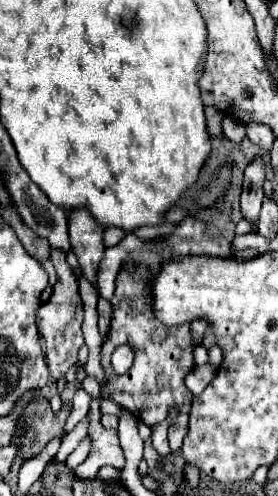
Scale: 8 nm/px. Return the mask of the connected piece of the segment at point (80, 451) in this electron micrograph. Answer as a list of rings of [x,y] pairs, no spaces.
[[[83,440],[69,456],[67,456],[67,460],[65,460],[65,466],[69,468],[69,470],[75,470],[85,458],[87,458],[87,454],[89,454],[89,440]]]

